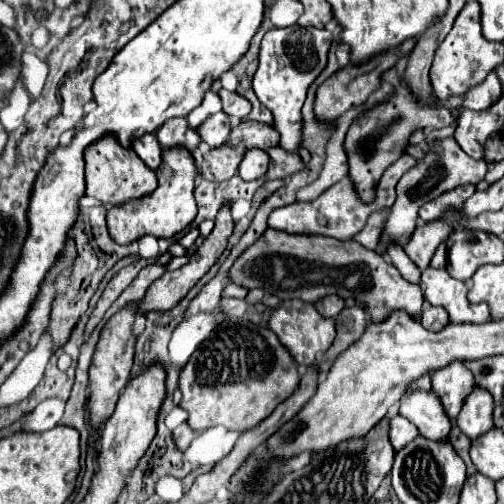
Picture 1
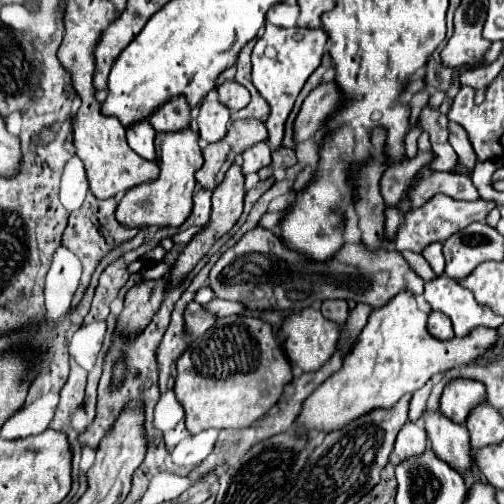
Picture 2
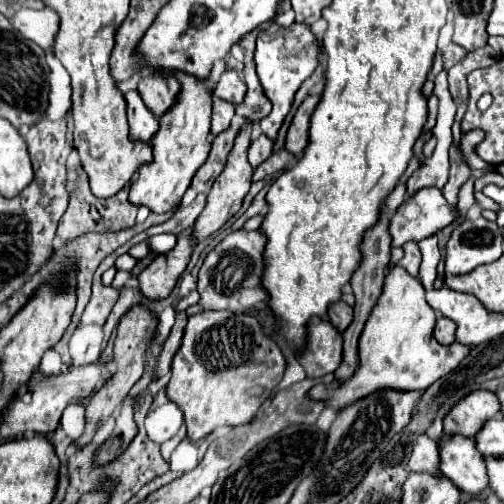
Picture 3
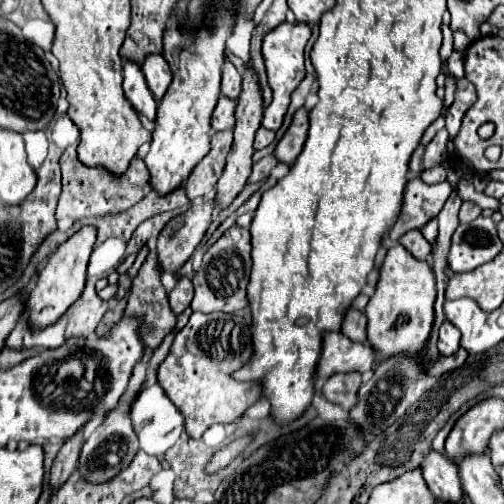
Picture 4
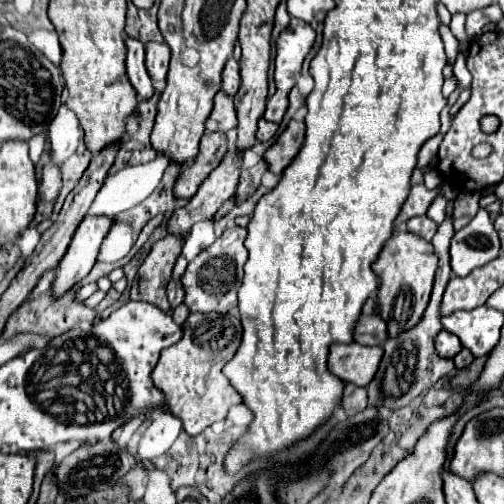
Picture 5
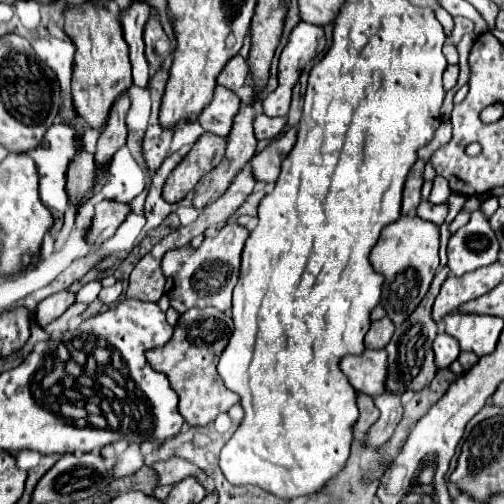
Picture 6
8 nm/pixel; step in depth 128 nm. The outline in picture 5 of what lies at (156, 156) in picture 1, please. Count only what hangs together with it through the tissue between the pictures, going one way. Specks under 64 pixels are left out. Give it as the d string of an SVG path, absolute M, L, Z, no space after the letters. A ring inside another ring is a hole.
M128 36L126 48L128 48L128 56L126 56L128 78L134 86L134 90L138 92L138 96L150 98L154 94L154 86L152 86L152 80L150 80L150 76L146 72L146 64L144 64L144 44L140 44L138 40L132 40Z

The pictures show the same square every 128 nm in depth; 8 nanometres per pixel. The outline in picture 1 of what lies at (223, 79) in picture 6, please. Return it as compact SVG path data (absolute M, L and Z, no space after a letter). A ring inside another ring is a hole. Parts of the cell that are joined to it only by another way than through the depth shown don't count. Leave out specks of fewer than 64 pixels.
M222 88L218 94L220 94L220 98L222 98L224 112L226 112L228 116L234 116L234 118L244 120L244 118L250 114L252 104L250 104L244 96L240 96L238 92L230 92L230 90L224 90L224 88Z

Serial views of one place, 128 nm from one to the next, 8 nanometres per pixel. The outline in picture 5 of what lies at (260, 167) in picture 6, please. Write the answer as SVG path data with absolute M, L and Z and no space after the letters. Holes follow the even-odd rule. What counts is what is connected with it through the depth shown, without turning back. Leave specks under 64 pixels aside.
M292 120L288 128L278 136L278 140L264 152L264 160L268 160L268 170L274 174L282 174L284 168L292 162L304 142L304 122Z

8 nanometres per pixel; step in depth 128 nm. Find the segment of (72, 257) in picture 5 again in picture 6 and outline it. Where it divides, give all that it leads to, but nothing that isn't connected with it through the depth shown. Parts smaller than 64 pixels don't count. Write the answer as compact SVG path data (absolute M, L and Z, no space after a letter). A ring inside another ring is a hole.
M102 200L96 204L94 218L90 232L86 236L88 244L102 244L110 236L116 234L118 226L126 220L126 216L132 212L130 204L116 204L112 200Z

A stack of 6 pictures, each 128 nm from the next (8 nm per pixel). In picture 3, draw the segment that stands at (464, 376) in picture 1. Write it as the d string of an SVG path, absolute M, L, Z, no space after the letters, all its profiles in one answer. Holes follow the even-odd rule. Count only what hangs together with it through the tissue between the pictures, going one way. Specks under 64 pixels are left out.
M476 390L462 398L444 418L444 434L476 438L480 428L500 412L494 392Z

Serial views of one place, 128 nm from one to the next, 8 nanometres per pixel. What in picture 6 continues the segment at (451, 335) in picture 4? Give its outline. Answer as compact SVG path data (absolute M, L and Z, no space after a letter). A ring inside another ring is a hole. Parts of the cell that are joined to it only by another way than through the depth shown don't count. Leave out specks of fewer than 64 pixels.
M440 332L434 340L434 362L438 366L438 370L446 370L450 368L450 364L458 358L460 354L460 346L458 346L458 340L452 338L450 334L446 332Z

